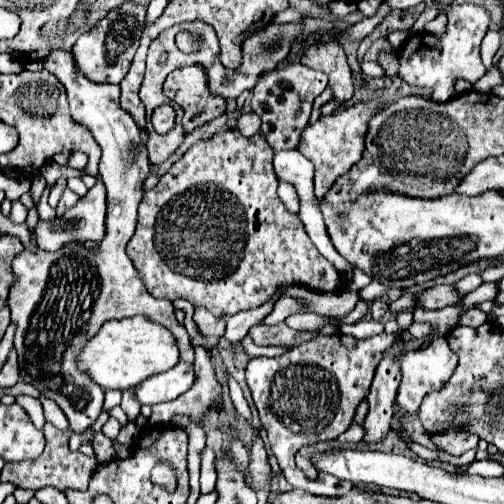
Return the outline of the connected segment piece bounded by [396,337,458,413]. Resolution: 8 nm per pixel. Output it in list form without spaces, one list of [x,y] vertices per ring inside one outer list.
[[[438,337],[438,339],[432,339],[426,349],[408,351],[408,353],[402,351],[398,363],[400,363],[400,369],[402,369],[402,385],[400,385],[398,395],[396,395],[396,409],[404,409],[408,413],[418,413],[424,391],[440,389],[442,383],[448,381],[448,377],[452,375],[458,359],[456,359],[456,353],[448,347],[446,339]]]

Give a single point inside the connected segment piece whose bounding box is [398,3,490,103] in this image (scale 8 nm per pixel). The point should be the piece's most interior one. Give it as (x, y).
(424, 60)

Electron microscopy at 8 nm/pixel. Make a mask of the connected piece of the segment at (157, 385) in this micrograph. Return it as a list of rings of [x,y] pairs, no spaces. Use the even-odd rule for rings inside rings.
[[[180,361],[176,367],[140,383],[140,387],[136,387],[136,397],[142,405],[172,401],[184,391],[188,391],[194,381],[196,381],[194,365]]]

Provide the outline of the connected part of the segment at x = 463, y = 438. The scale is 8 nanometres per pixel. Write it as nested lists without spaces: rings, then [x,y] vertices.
[[[462,427],[446,429],[444,433],[434,433],[432,435],[432,441],[442,451],[446,451],[446,453],[450,453],[454,457],[460,457],[468,449],[476,449],[478,439],[480,439],[478,435],[474,435],[474,433],[470,433],[468,429],[462,429]]]

